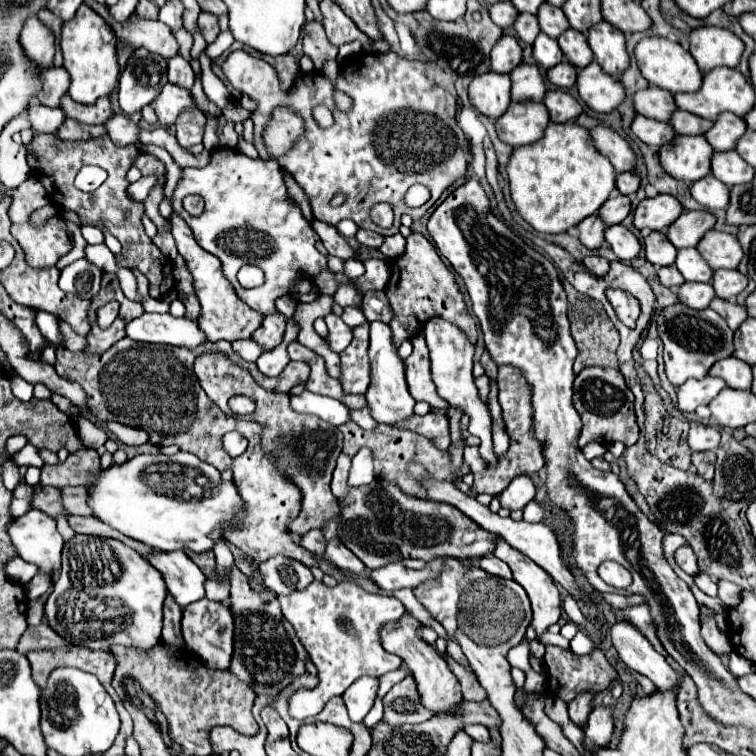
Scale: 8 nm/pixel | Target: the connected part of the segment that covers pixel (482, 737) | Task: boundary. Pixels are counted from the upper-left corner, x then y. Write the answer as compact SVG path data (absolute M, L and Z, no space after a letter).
M466 724L466 726L464 726L464 732L466 732L466 734L472 734L472 738L478 740L478 742L488 742L488 740L490 740L490 732L488 732L488 728L482 726L482 724Z

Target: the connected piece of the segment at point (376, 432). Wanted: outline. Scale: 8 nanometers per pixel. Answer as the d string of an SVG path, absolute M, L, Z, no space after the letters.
M346 422L344 426L340 426L342 434L344 434L344 454L354 458L354 454L360 448L370 448L372 456L374 456L374 474L380 480L388 480L394 482L404 494L414 496L424 500L426 498L426 490L410 476L408 472L408 464L410 462L420 462L428 474L448 474L448 482L452 482L454 474L450 468L450 450L438 450L430 440L426 440L420 434L414 434L410 430L392 430L392 426L384 426L378 424L374 430L362 430L356 422Z

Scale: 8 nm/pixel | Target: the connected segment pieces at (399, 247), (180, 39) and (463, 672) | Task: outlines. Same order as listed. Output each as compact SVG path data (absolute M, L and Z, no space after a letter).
M394 234L384 240L384 244L380 246L380 252L384 252L386 256L400 256L404 252L404 242L406 240L400 234Z
M185 29L171 31L176 38L179 47L179 54L188 62L191 62L190 49L193 45L192 35Z
M446 658L452 674L458 678L458 682L462 684L462 694L464 700L472 700L472 702L480 702L487 699L487 693L482 690L482 686L478 684L478 680L474 678L474 674L470 674L466 668L462 668L460 664L456 664L452 658Z

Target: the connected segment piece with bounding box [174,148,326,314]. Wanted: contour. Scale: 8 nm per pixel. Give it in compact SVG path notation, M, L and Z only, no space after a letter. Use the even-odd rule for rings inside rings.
M216 148L212 152L208 166L184 170L180 186L174 192L174 208L184 218L184 222L190 226L190 230L194 232L196 242L206 252L220 258L224 276L230 280L236 294L246 304L250 304L252 308L256 308L262 314L276 312L274 300L288 294L288 286L294 280L302 280L302 278L314 280L314 276L320 272L320 268L326 266L326 256L320 254L316 248L316 232L312 230L310 222L300 214L300 208L288 198L288 192L284 186L283 170L278 166L276 160L252 160L234 148ZM188 194L200 194L204 198L206 206L200 216L192 216L184 210L182 198ZM244 264L260 266L266 274L266 282L258 288L242 288L240 282L236 280L236 274Z

